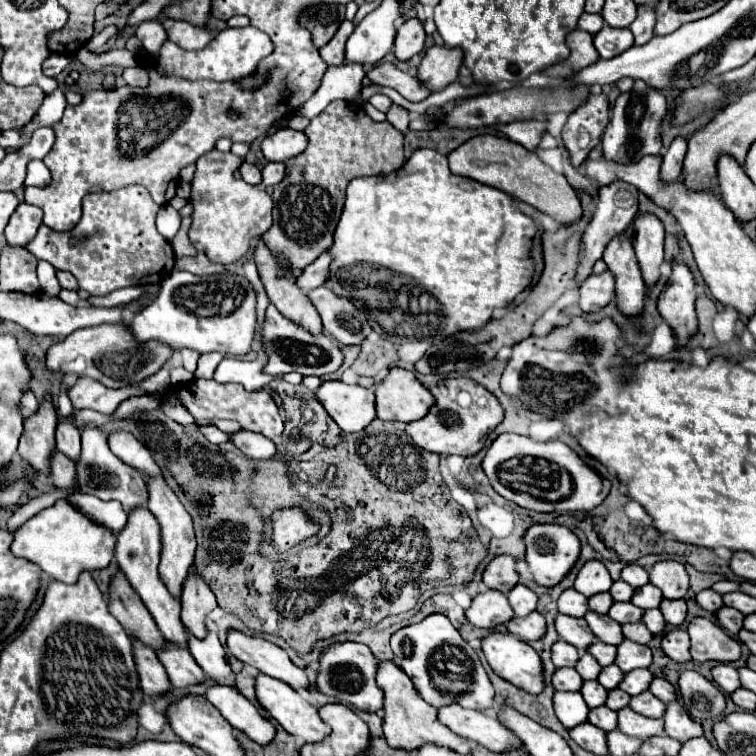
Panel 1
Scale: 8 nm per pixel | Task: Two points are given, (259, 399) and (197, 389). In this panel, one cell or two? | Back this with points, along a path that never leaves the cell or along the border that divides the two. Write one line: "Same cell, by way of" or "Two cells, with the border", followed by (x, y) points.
Same cell, by way of (228, 406)

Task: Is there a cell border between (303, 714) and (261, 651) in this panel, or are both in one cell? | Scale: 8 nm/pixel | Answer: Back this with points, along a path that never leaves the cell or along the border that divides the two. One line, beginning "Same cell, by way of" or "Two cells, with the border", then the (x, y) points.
Two cells, with the border (260, 673), (270, 676), (270, 678), (281, 680), (295, 691), (304, 693)

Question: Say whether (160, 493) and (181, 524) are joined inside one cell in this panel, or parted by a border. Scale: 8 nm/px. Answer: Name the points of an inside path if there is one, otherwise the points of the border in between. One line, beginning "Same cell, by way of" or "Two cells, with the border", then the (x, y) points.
Same cell, by way of (172, 508)

